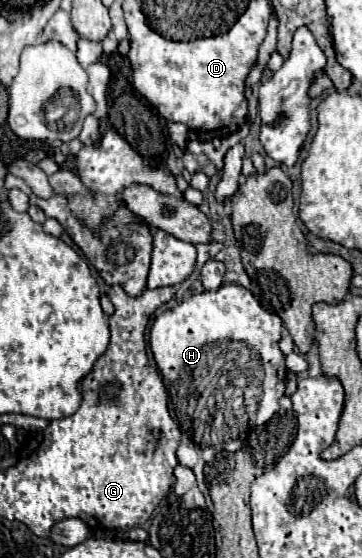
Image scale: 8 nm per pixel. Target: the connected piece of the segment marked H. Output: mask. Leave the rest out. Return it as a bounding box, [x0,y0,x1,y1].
[149,283,287,451]

